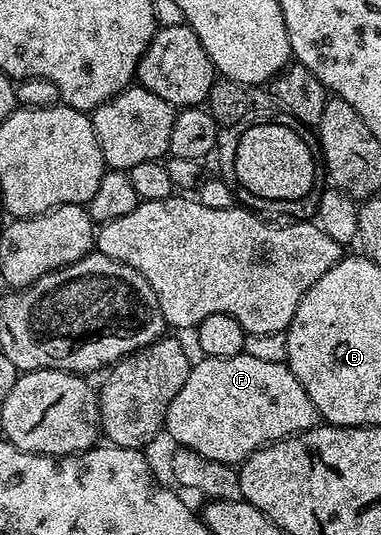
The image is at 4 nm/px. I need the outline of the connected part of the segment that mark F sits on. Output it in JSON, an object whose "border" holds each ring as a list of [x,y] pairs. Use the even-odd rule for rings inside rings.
{"border":[[[245,354],[224,359],[203,357],[200,360],[200,363],[192,366],[189,377],[185,377],[185,385],[181,385],[181,393],[173,397],[167,410],[166,434],[171,434],[180,448],[195,451],[213,461],[238,465],[259,448],[285,439],[288,435],[312,430],[320,422],[313,401],[309,401],[309,393],[305,393],[301,381],[297,381],[286,363],[261,361]]]}

